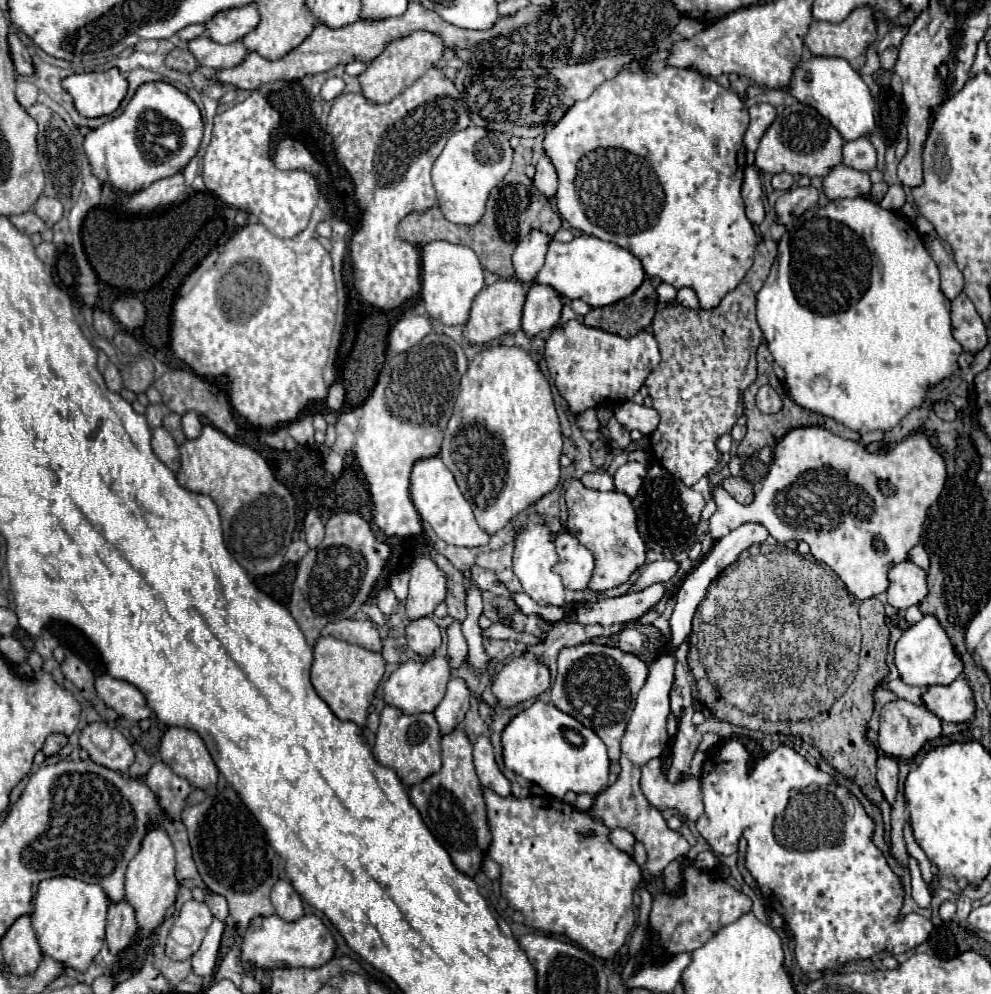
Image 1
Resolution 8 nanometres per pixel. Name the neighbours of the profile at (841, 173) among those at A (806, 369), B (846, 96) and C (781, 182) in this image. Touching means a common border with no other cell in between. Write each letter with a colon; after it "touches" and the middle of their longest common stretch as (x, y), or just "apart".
A: touches (849, 197)
B: apart
C: apart

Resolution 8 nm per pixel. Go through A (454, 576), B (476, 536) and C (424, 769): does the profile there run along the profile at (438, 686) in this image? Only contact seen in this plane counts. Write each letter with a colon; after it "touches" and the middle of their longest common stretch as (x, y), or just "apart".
A: apart
B: apart
C: touches (405, 713)

